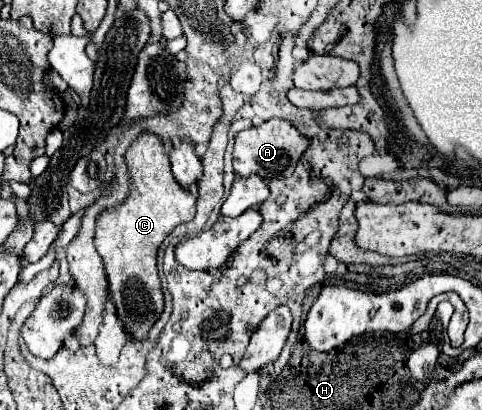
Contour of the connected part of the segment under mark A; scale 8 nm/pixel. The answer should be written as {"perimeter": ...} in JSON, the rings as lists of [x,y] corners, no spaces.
{"perimeter":[[[269,119],[259,127],[239,131],[233,145],[233,171],[241,177],[259,175],[265,183],[271,179],[285,179],[293,173],[301,153],[307,149],[307,139],[285,119]]]}

